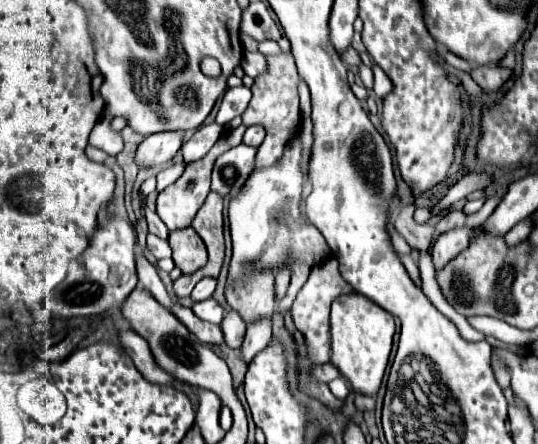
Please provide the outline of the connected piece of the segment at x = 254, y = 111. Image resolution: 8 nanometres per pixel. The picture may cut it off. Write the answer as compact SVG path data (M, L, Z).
M290 53L268 57L268 71L256 77L252 85L252 101L248 109L242 113L244 125L262 125L266 129L266 139L258 147L254 169L276 165L282 159L286 141L290 141L290 137L294 137L294 133L300 131L300 107L298 107L298 89L296 89L298 81L300 77L294 65L294 57Z

